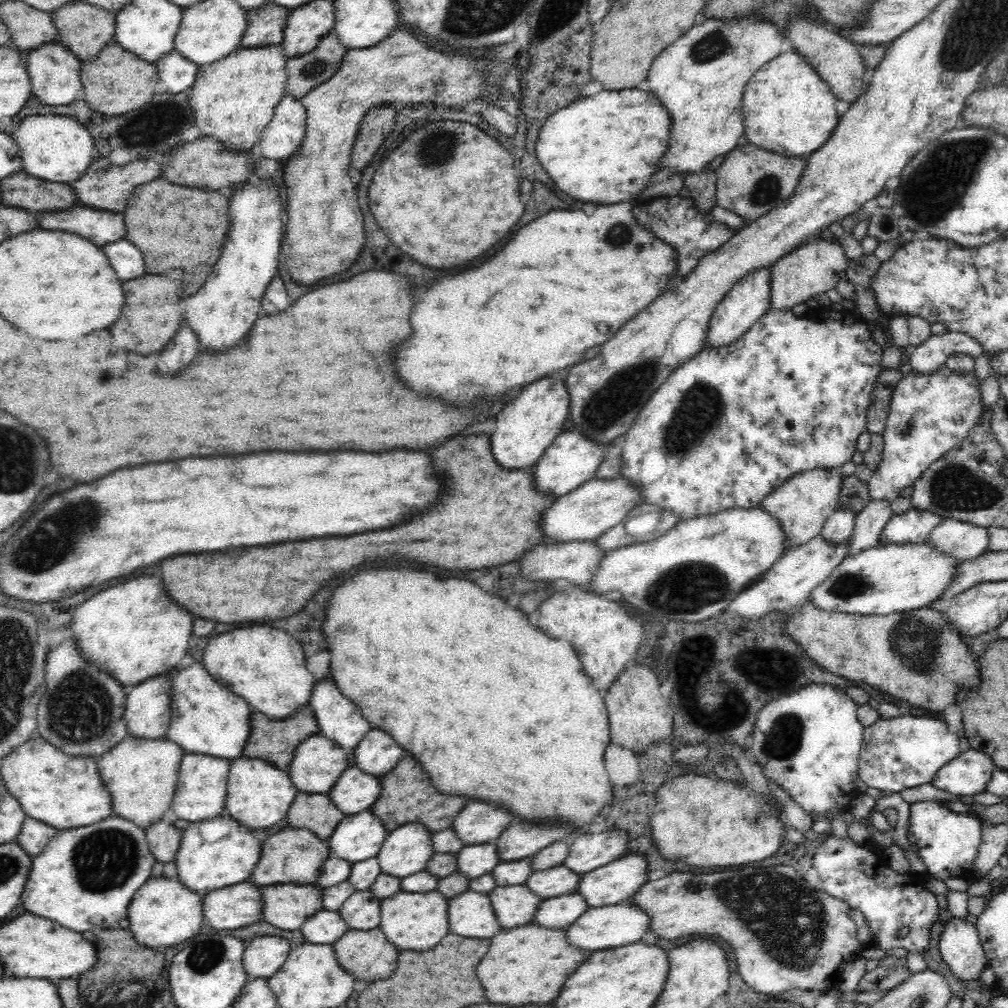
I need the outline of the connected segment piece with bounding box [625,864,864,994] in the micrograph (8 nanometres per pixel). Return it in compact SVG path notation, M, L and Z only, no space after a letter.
M742 864L740 868L736 870L724 870L724 872L716 872L716 874L679 874L674 872L670 876L664 876L660 880L647 881L642 884L640 888L636 890L636 894L628 898L626 903L636 905L636 909L644 911L648 915L648 930L656 934L658 940L671 940L674 941L677 938L693 937L696 934L702 936L702 938L717 938L726 942L732 952L734 952L735 963L737 966L737 972L740 978L746 983L746 986L760 992L760 994L780 994L780 992L788 991L791 988L800 988L804 992L806 990L823 991L824 988L828 988L829 981L837 976L837 973L841 968L849 963L852 959L859 956L861 949L864 945L858 943L856 940L856 925L850 917L848 917L848 911L851 910L844 901L840 901L826 893L826 891L816 890L811 888L805 880L802 880L794 870L792 866L768 866L768 868L746 868L746 865Z

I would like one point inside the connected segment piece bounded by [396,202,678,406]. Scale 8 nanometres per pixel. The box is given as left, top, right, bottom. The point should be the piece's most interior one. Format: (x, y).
(476, 335)

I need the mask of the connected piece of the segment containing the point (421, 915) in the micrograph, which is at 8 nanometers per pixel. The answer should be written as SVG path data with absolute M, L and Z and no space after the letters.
M436 889L423 893L398 891L379 902L380 924L378 927L382 929L386 940L399 951L432 950L449 933L446 908L448 908L448 899Z

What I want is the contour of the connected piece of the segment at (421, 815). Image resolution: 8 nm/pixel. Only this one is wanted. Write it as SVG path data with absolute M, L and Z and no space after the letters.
M406 758L398 762L398 766L391 772L378 778L380 781L380 797L372 804L371 811L384 825L386 832L392 832L395 828L408 823L420 823L431 833L450 829L456 814L467 804L467 798L458 796L445 796L432 787L430 779L424 774L424 770L418 766L418 762Z

